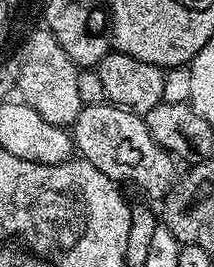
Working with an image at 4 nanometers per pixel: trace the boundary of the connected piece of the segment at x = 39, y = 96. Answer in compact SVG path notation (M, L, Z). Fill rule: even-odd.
M46 29L35 31L23 43L23 55L18 56L19 73L17 95L22 102L28 103L49 125L54 127L70 128L77 121L77 117L84 107L77 90L77 73L80 68L57 45L57 37Z

